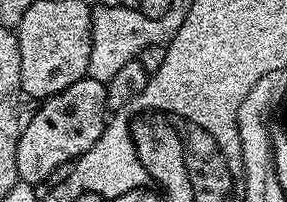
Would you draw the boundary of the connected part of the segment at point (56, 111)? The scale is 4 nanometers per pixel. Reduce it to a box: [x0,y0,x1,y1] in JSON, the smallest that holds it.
[18,77,108,183]

